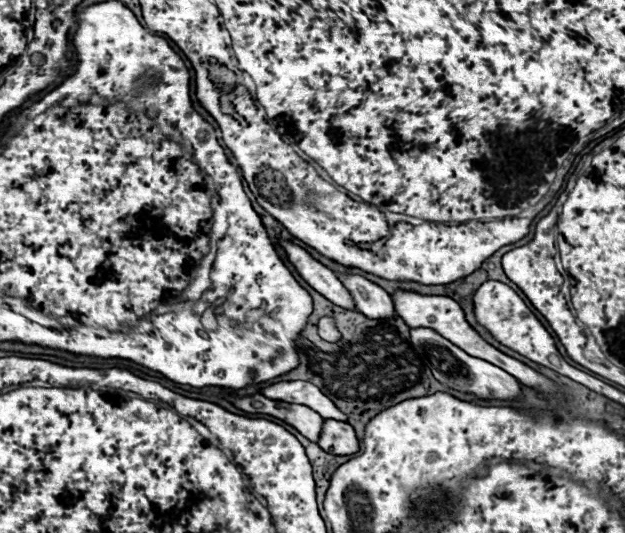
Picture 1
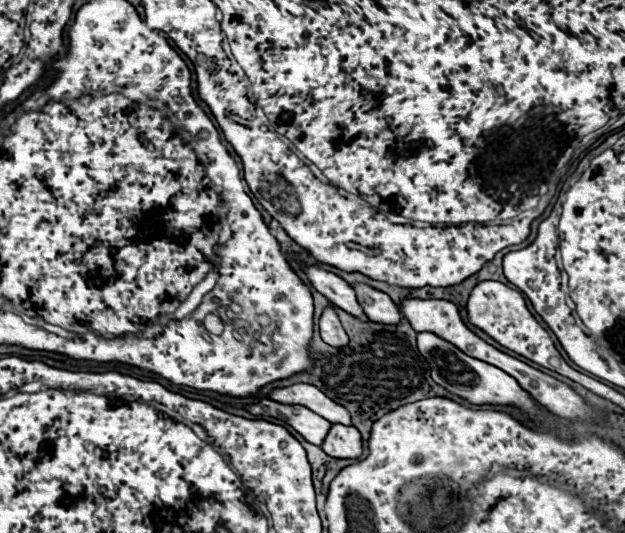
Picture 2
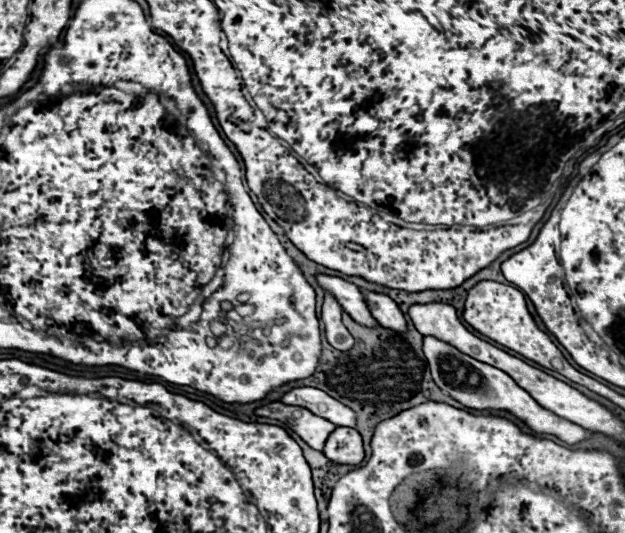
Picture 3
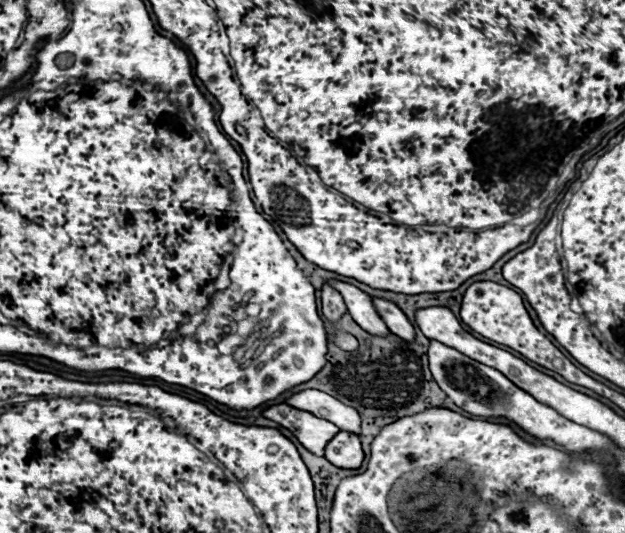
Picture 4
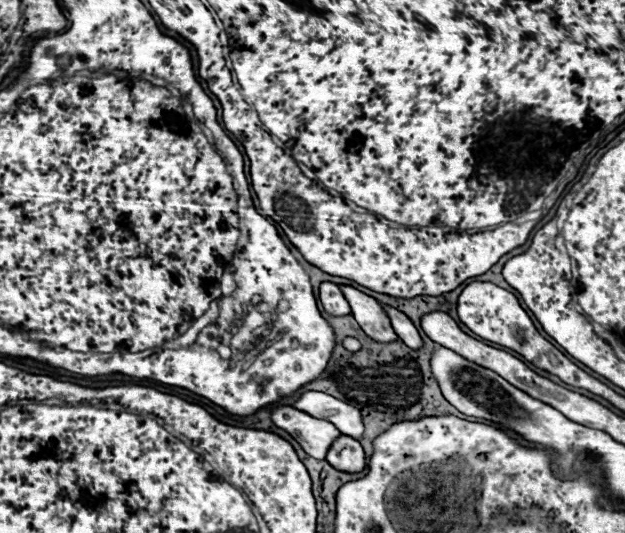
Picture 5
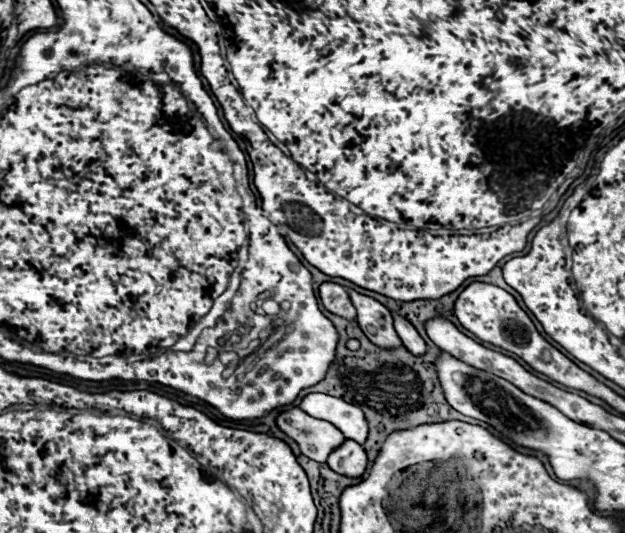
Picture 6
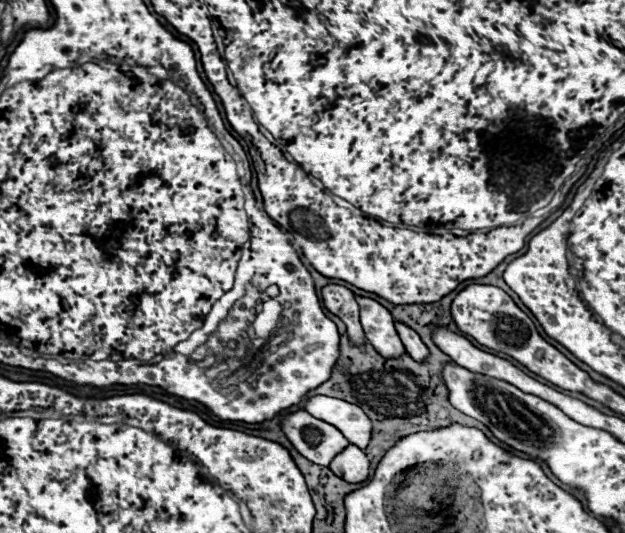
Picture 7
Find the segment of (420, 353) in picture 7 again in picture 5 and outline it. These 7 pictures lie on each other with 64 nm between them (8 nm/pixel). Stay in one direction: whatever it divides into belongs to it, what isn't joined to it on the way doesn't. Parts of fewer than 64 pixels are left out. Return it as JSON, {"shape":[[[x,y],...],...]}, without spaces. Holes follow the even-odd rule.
{"shape":[[[382,304],[382,308],[384,308],[386,316],[390,318],[390,324],[392,324],[396,336],[398,336],[404,344],[408,344],[410,348],[420,348],[420,346],[422,346],[420,334],[418,334],[418,330],[416,330],[416,326],[408,320],[408,316],[404,316],[400,310],[396,310],[396,308],[388,306],[388,304]]]}

